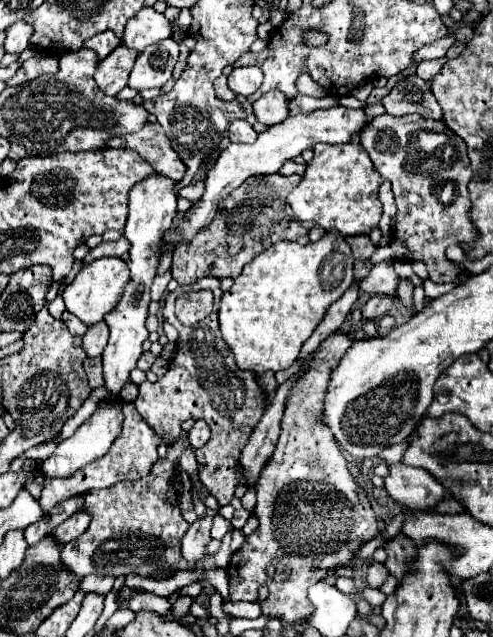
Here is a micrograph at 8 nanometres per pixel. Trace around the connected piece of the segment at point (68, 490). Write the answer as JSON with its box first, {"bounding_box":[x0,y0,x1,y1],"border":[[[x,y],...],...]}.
{"bounding_box":[39,403,161,513],"border":[[[123,403],[123,431],[121,435],[115,439],[115,443],[111,445],[111,449],[97,461],[93,461],[91,465],[75,471],[71,477],[67,479],[49,479],[45,477],[45,485],[43,485],[43,493],[39,503],[43,505],[43,511],[49,513],[53,509],[55,503],[79,495],[79,493],[87,493],[89,489],[101,489],[101,487],[111,487],[117,481],[123,479],[141,479],[149,473],[151,465],[157,461],[157,445],[161,443],[161,439],[155,435],[155,431],[141,419],[141,415],[135,411],[133,403]]]}

